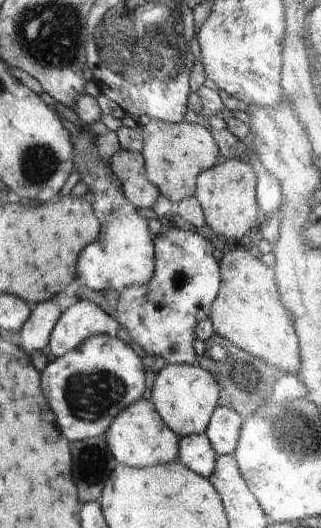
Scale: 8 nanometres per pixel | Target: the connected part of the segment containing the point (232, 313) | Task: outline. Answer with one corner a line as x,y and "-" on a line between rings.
245,252
243,262
235,258
233,264
221,266
220,277
220,289
209,314
215,334
231,340
235,346
267,364
295,372
299,364
299,346
293,324
277,300
273,269
261,262
256,252

